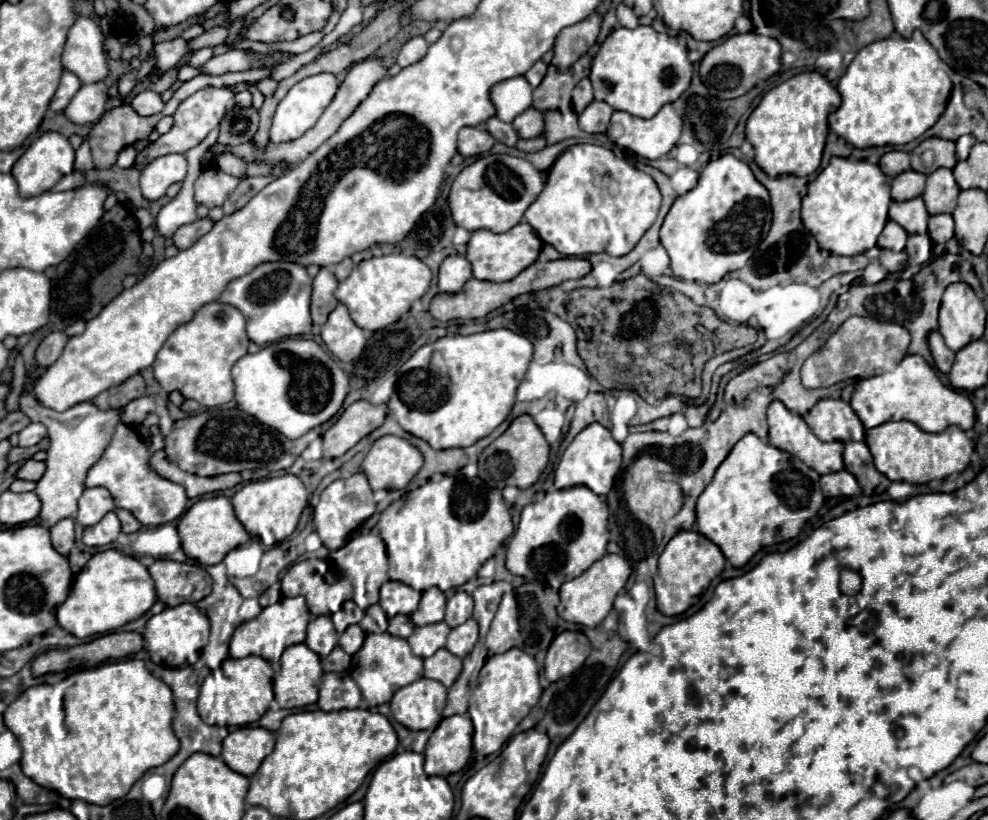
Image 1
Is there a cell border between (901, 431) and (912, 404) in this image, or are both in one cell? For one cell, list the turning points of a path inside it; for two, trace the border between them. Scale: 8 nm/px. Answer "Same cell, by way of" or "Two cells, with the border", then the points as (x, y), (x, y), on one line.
Two cells, with the border (866, 431), (880, 426), (884, 422), (900, 420), (909, 420), (926, 432), (943, 432), (948, 426), (958, 426), (958, 428), (966, 431)

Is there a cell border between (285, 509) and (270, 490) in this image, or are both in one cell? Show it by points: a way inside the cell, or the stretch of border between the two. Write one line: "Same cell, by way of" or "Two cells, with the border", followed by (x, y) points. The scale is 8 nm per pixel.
Same cell, by way of (280, 492)

